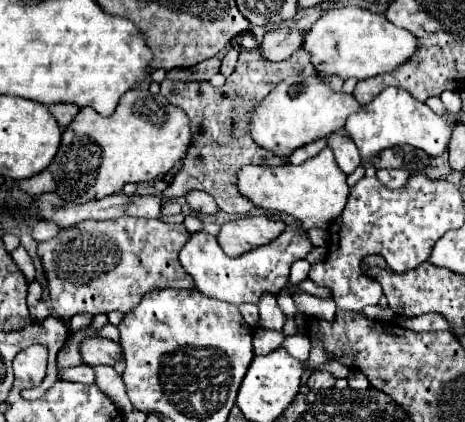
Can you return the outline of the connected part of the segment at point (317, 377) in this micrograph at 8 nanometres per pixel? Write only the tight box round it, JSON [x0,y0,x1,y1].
[308,370,336,390]

